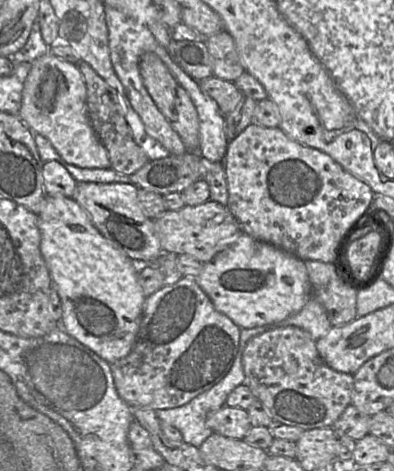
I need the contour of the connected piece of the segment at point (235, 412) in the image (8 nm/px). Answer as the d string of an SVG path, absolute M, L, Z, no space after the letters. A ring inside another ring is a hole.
M222 406L207 418L207 426L222 436L243 440L252 428L244 409Z

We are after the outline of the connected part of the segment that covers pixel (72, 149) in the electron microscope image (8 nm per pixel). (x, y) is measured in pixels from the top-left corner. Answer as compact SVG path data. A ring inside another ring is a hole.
M48 53L31 65L24 83L19 117L34 134L46 137L68 164L89 169L111 168L108 152L91 126L86 100L86 84L78 65Z

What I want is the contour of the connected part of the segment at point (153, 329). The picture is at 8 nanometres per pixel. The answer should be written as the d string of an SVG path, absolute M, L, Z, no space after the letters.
M182 277L175 284L163 286L160 290L146 298L137 340L132 350L127 356L110 364L116 390L119 396L130 407L161 410L182 406L202 392L210 389L227 375L233 365L234 359L238 351L240 333L241 328L237 326L228 316L219 312L214 307L210 298L206 295L206 293L202 290L202 288L198 285L194 278Z

